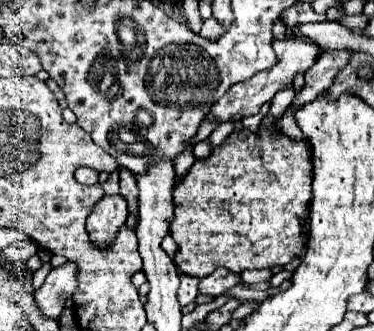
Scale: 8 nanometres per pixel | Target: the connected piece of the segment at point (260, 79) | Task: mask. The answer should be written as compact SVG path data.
M281 39L281 41L273 41L273 51L277 55L277 63L275 67L267 69L267 71L261 71L261 73L255 73L251 79L247 81L241 81L241 83L235 83L215 105L211 105L209 113L205 115L207 121L217 121L217 123L235 123L235 121L241 121L249 115L255 115L261 105L265 101L271 101L273 95L285 87L289 87L295 79L297 73L305 73L311 65L315 65L315 61L319 59L321 55L321 47L317 43L313 43L311 39Z

